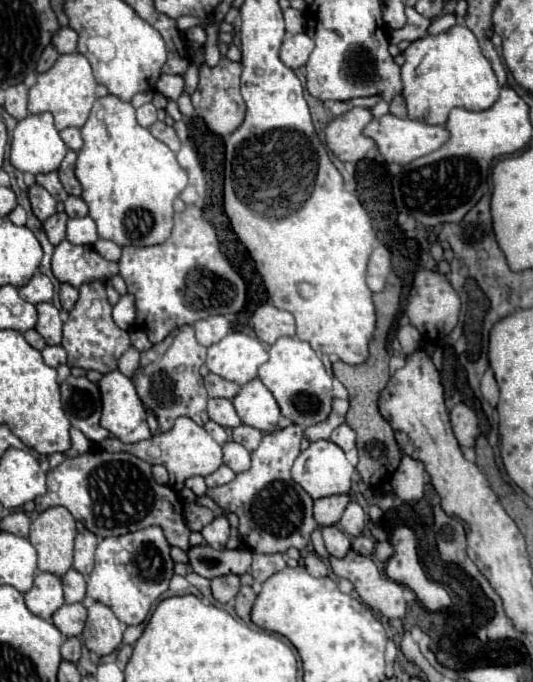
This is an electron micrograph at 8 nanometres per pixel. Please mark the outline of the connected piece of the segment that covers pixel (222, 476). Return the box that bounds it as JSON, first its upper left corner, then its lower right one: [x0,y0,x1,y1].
[206,465,236,487]

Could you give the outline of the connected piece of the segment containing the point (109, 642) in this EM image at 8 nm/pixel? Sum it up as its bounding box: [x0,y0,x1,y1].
[82,603,122,655]

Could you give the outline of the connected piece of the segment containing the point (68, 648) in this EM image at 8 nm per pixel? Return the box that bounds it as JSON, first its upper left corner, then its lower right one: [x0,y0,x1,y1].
[62,639,80,663]

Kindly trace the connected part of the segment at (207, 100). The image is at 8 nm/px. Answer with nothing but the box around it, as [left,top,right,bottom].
[192,57,244,135]

